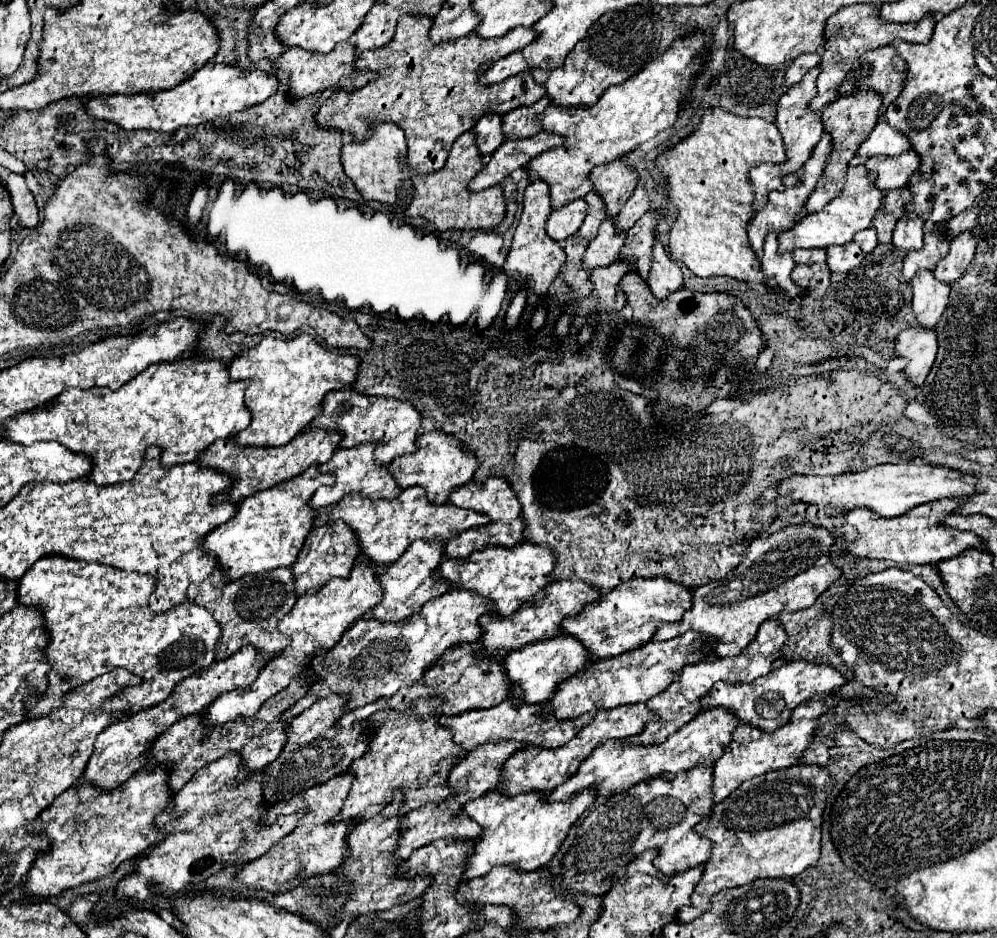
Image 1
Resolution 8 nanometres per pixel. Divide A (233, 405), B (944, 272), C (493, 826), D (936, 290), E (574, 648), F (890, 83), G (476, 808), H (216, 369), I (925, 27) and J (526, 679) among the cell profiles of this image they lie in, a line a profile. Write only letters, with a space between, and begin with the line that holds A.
A H
B
C G
D
E J
F
I

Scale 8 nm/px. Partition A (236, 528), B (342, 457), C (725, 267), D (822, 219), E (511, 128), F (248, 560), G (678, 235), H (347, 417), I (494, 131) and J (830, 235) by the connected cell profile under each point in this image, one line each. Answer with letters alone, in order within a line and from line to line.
A F
B
C G
D J
E
H
I

